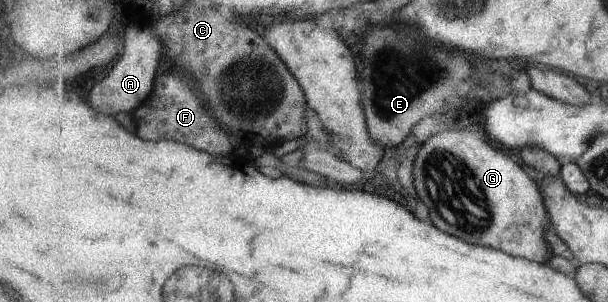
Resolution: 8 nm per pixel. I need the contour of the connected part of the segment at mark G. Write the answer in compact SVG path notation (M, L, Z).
M445 130L427 139L425 145L421 145L419 153L417 153L417 159L415 160L413 166L413 175L415 175L415 186L417 191L419 191L419 197L423 199L423 203L429 207L431 211L431 217L435 221L435 225L439 225L439 229L451 233L451 235L457 235L461 239L465 239L467 243L473 243L475 245L489 245L489 247L495 247L495 249L501 249L505 253L511 253L511 255L517 255L517 257L527 258L531 261L536 261L539 263L549 264L553 256L555 255L550 242L546 239L547 229L552 228L550 211L547 209L547 205L544 199L542 191L539 190L537 183L529 177L529 173L523 169L523 165L519 165L519 161L515 161L511 155L507 155L505 151L501 151L500 148L497 149L491 141L483 137L483 132L467 132L464 130L451 131Z

